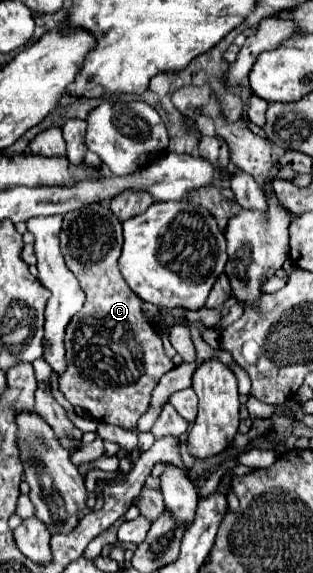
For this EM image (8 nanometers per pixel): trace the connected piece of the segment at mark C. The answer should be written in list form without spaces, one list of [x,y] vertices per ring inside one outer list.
[[[102,203],[68,211],[60,233],[60,249],[68,269],[86,293],[82,311],[66,327],[68,369],[58,379],[60,391],[74,407],[82,407],[94,419],[134,429],[150,403],[152,389],[174,363],[164,355],[162,337],[142,311],[144,301],[120,277],[116,263],[122,251],[122,221]]]

